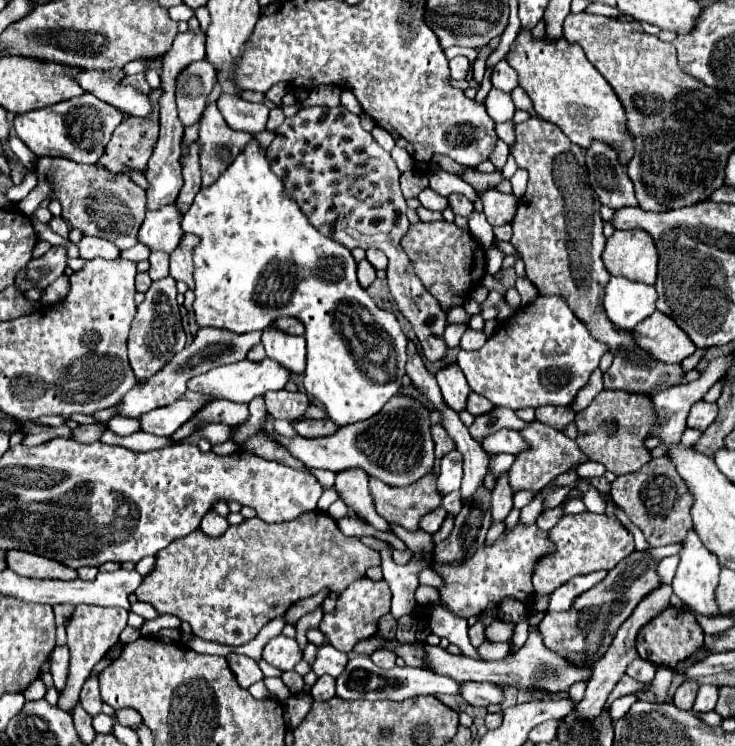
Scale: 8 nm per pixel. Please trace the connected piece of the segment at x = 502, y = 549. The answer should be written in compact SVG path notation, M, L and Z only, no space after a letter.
M519 521L511 531L501 533L493 545L481 545L459 565L431 563L435 573L443 579L443 585L437 589L439 605L463 619L481 615L489 603L499 605L503 599L521 601L529 611L533 611L533 563L537 563L541 555L549 555L549 551L553 551L553 547L549 547L549 531L541 531L535 523L525 525Z

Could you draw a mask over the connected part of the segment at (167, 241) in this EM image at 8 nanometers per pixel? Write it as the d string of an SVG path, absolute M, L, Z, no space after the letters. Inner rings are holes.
M167 205L157 211L147 211L147 217L139 231L139 241L151 251L175 251L181 237L181 211L177 205Z

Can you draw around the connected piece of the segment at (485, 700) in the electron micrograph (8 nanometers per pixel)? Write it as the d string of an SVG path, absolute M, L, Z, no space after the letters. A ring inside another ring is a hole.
M463 683L461 697L473 707L487 707L495 703L503 703L503 687L493 683Z

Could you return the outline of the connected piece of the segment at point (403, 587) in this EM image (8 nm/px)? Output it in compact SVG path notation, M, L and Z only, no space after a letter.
M390 550L380 551L381 570L383 579L387 579L391 593L393 593L393 603L391 603L391 615L395 619L401 619L403 615L413 613L415 609L415 589L419 585L419 572L430 565L431 559L424 555L419 558L414 557L406 568L395 565Z

